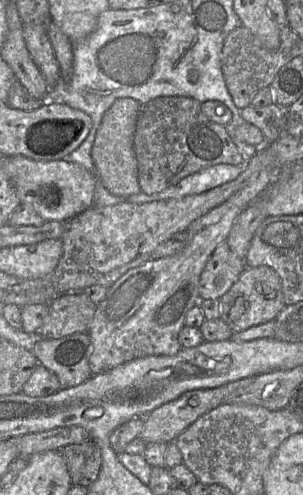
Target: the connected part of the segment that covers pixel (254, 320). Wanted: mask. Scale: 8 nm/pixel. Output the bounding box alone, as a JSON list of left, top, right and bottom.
[220,266,286,333]

